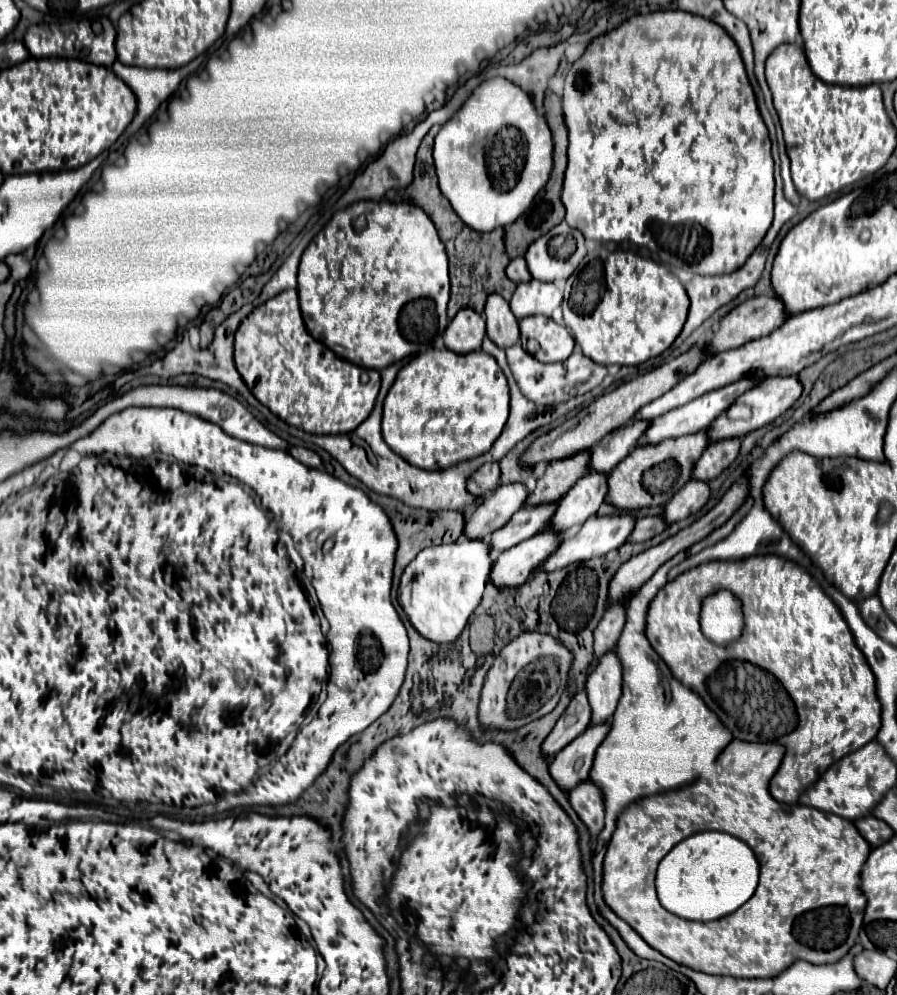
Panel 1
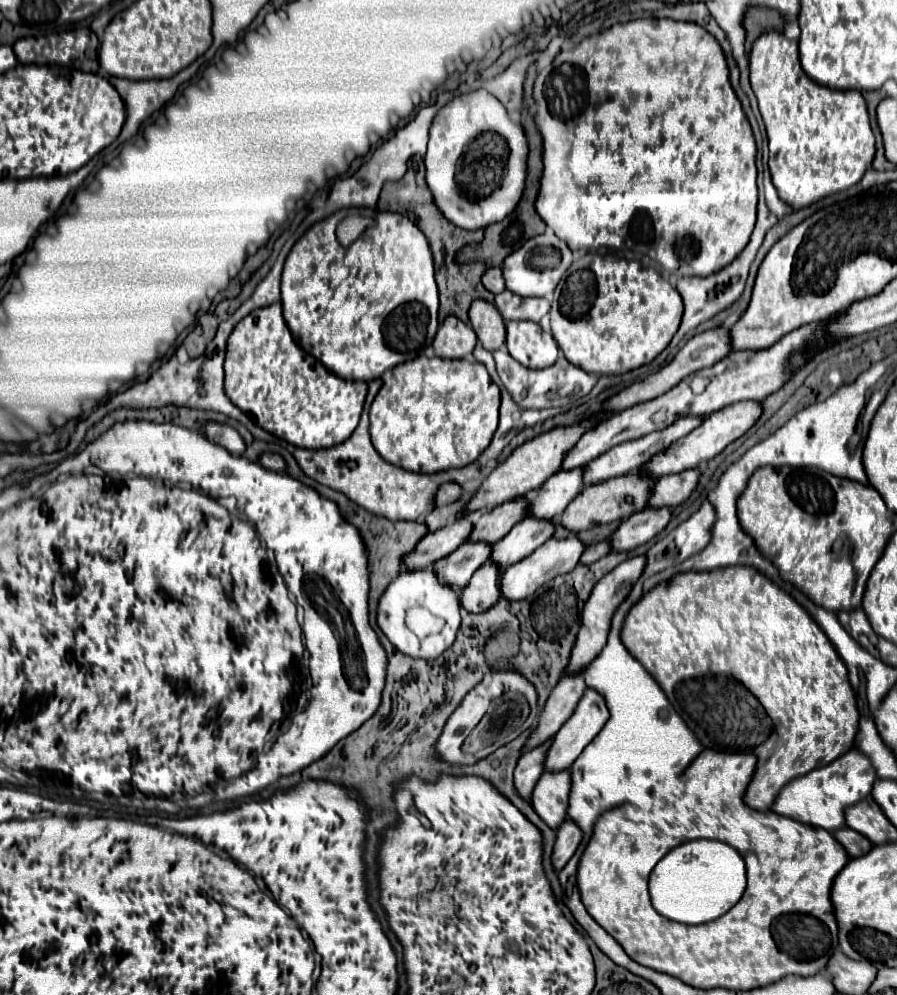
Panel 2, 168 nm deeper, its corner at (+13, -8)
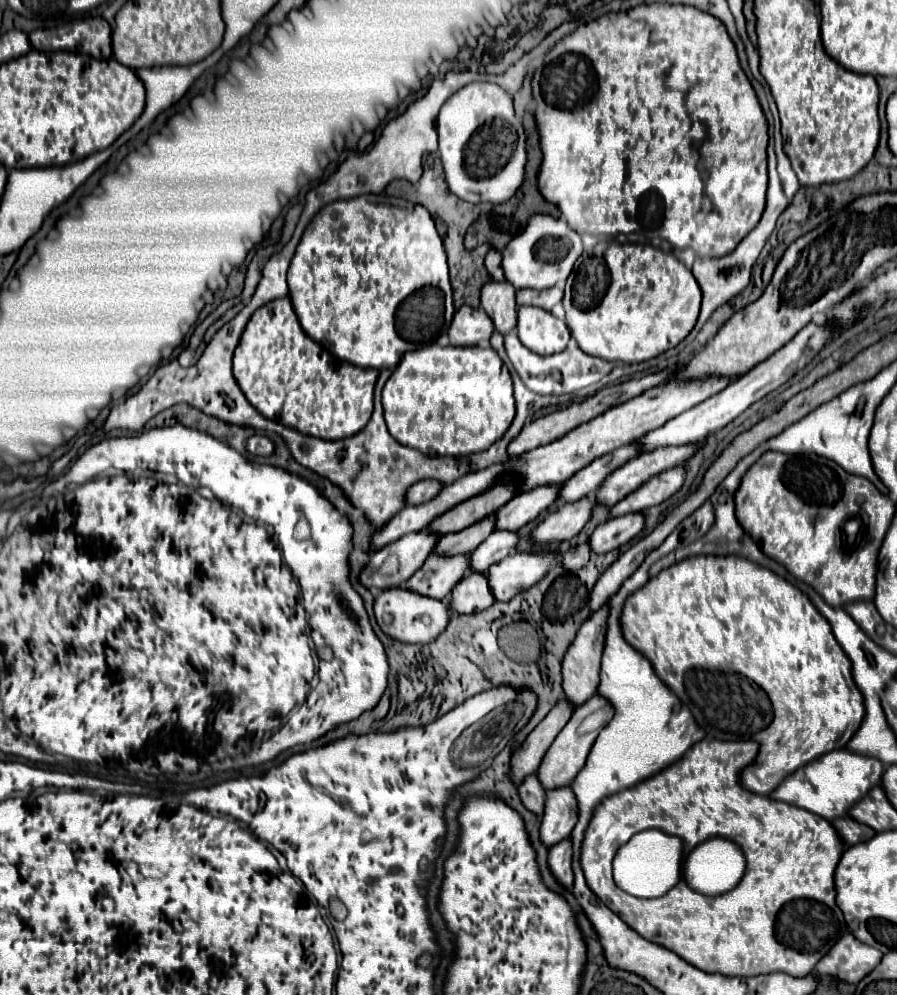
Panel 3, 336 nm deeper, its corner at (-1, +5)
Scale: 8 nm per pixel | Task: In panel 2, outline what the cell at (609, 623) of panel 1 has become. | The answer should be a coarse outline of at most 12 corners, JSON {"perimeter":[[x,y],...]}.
{"perimeter":[[585,673],[561,677],[523,751],[553,737],[573,715]]}

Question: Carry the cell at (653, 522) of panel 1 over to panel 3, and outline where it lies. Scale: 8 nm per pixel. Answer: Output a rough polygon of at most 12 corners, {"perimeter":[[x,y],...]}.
{"perimeter":[[587,544],[569,548],[561,566],[573,572],[589,562]]}

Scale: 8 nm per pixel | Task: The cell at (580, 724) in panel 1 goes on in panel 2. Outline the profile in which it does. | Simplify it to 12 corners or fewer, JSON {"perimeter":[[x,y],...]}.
{"perimeter":[[553,737],[523,753],[517,761],[515,787],[525,799],[543,775]]}

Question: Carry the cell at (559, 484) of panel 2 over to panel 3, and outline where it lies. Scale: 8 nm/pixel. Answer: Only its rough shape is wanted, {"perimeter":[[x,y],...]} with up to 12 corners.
{"perimeter":[[559,484],[511,498],[495,530],[519,530],[555,504]]}

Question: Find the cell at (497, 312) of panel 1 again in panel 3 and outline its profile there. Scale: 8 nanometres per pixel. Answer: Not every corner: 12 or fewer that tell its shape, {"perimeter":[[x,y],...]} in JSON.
{"perimeter":[[487,282],[481,306],[497,332],[517,326],[515,288]]}

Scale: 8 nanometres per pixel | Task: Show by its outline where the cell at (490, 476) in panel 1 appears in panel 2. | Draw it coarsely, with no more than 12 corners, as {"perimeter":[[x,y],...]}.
{"perimeter":[[445,483],[437,491],[437,505],[455,503],[463,489],[457,483]]}

